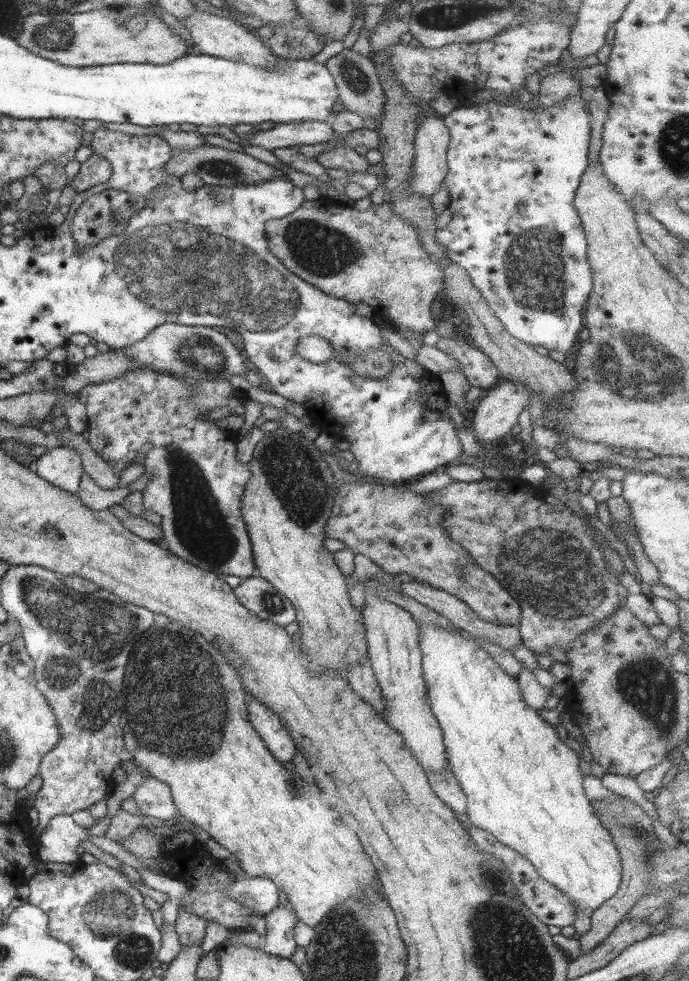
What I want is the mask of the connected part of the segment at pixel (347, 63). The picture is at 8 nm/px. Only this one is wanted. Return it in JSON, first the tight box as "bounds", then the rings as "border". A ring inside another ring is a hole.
{"bounds":[325,49,387,118],"border":[[[344,49],[341,53],[330,58],[325,63],[326,69],[335,80],[339,99],[350,112],[355,112],[362,118],[381,118],[387,98],[379,81],[375,64],[371,59],[355,53],[351,49]]]}

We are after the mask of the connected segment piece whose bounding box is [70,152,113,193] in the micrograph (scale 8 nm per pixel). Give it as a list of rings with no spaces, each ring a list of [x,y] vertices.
[[[95,152],[90,158],[81,164],[76,177],[70,180],[70,184],[77,193],[84,192],[92,186],[101,186],[110,180],[112,174],[111,164]]]

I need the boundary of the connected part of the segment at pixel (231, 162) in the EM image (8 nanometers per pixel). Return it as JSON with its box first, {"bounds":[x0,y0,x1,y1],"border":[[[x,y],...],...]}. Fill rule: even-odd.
{"bounds":[165,144,288,188],"border":[[[209,144],[199,146],[194,150],[173,148],[172,158],[167,162],[165,171],[180,178],[185,172],[195,172],[198,173],[198,176],[202,178],[206,185],[218,185],[228,188],[232,186],[256,186],[263,182],[270,182],[285,177],[288,179],[287,174],[282,169],[268,165],[251,155]]]}

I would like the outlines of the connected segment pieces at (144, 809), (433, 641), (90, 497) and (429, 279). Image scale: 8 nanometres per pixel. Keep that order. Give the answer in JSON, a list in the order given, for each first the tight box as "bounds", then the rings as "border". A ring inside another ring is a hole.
[{"bounds":[132,779,179,821],"border":[[[144,779],[132,795],[138,809],[146,817],[154,817],[161,821],[174,819],[179,814],[174,805],[170,788],[166,783],[156,779]]]},{"bounds":[419,625,623,934],"border":[[[419,625],[419,645],[423,652],[423,677],[429,694],[429,703],[431,711],[439,722],[443,732],[444,744],[447,753],[447,760],[450,764],[451,772],[454,778],[458,780],[460,788],[467,796],[467,815],[470,823],[473,826],[487,830],[491,835],[494,835],[503,845],[515,850],[524,858],[527,858],[531,865],[536,869],[536,873],[544,881],[562,891],[575,906],[575,919],[573,926],[576,929],[576,934],[586,934],[591,927],[591,918],[595,910],[602,906],[609,898],[612,898],[618,890],[621,889],[623,864],[614,842],[613,836],[602,825],[602,822],[596,816],[591,802],[586,797],[585,790],[582,786],[584,777],[581,774],[579,765],[579,756],[568,748],[567,744],[556,734],[555,728],[545,721],[540,712],[530,708],[523,700],[522,693],[517,683],[516,677],[506,674],[500,665],[485,651],[482,650],[473,640],[466,640],[444,628],[436,628],[435,626]]]},{"bounds":[76,471,130,511],"border":[[[86,471],[82,473],[79,491],[76,493],[88,508],[95,511],[110,509],[115,504],[121,503],[128,494],[130,494],[128,485],[115,489],[100,488]]]},{"bounds":[265,196,444,339],"border":[[[321,196],[318,200],[313,201],[303,200],[300,208],[291,212],[287,217],[266,221],[265,235],[267,238],[268,250],[290,273],[298,276],[301,280],[309,282],[310,285],[318,288],[321,292],[324,292],[324,294],[328,294],[329,296],[342,298],[342,300],[346,300],[346,302],[350,302],[352,305],[358,305],[358,303],[368,304],[374,312],[384,314],[386,320],[396,328],[397,332],[399,332],[404,339],[410,339],[413,338],[413,335],[424,335],[436,330],[432,313],[432,302],[437,300],[438,293],[443,290],[444,277],[442,277],[442,267],[428,257],[428,253],[419,243],[417,230],[392,210],[391,204],[387,199],[382,205],[375,206],[372,203],[371,207],[365,211],[358,211],[354,206],[346,208],[337,206],[336,201],[326,196]]]}]

